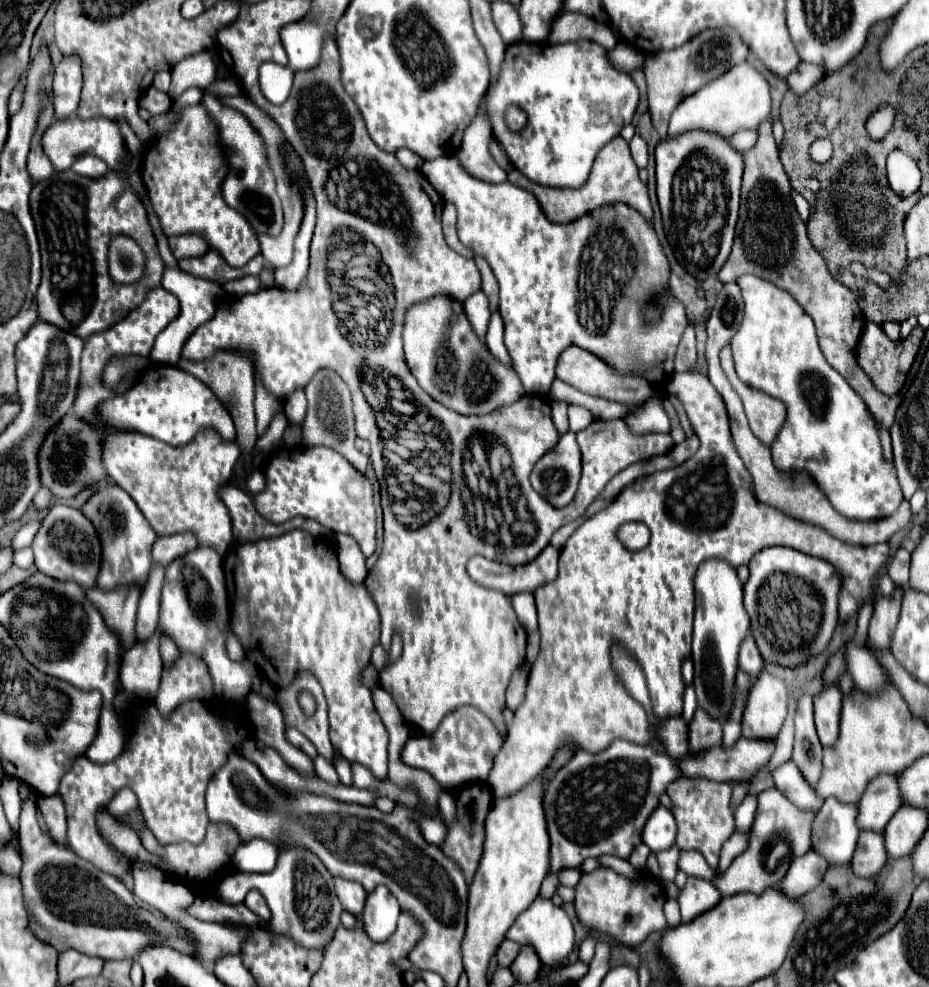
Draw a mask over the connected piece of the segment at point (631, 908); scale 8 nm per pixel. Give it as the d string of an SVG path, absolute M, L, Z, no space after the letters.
M599 868L591 874L583 874L577 884L575 910L579 920L593 930L611 936L619 946L637 948L651 932L661 932L667 922L663 914L665 890L663 884L645 876L639 882L627 880L611 868Z

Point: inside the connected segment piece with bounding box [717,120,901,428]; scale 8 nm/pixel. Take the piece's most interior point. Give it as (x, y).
(769, 226)

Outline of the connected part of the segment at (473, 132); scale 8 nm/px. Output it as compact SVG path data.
M481 110L477 112L475 120L469 124L469 130L465 130L461 150L457 152L457 158L461 158L461 164L475 176L485 178L487 182L505 182L505 170L493 160L489 152L489 126L485 126L485 118L481 118Z

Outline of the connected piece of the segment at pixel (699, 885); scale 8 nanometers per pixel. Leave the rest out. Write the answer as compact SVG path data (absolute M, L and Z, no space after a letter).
M689 878L677 898L681 906L681 922L691 922L699 914L711 910L719 900L721 900L721 894L713 890L711 882L701 878Z

